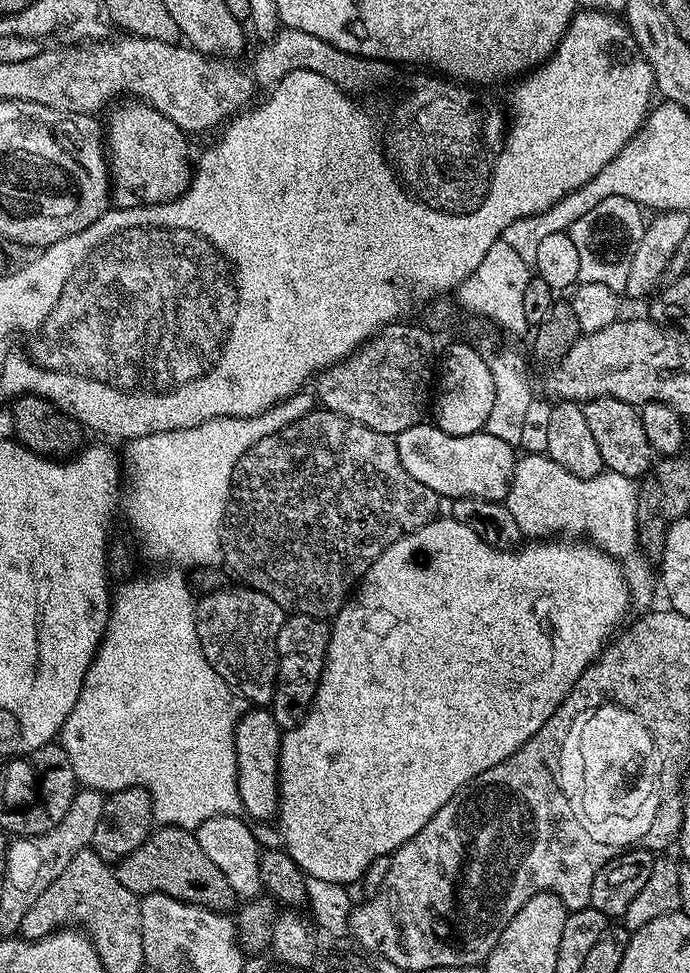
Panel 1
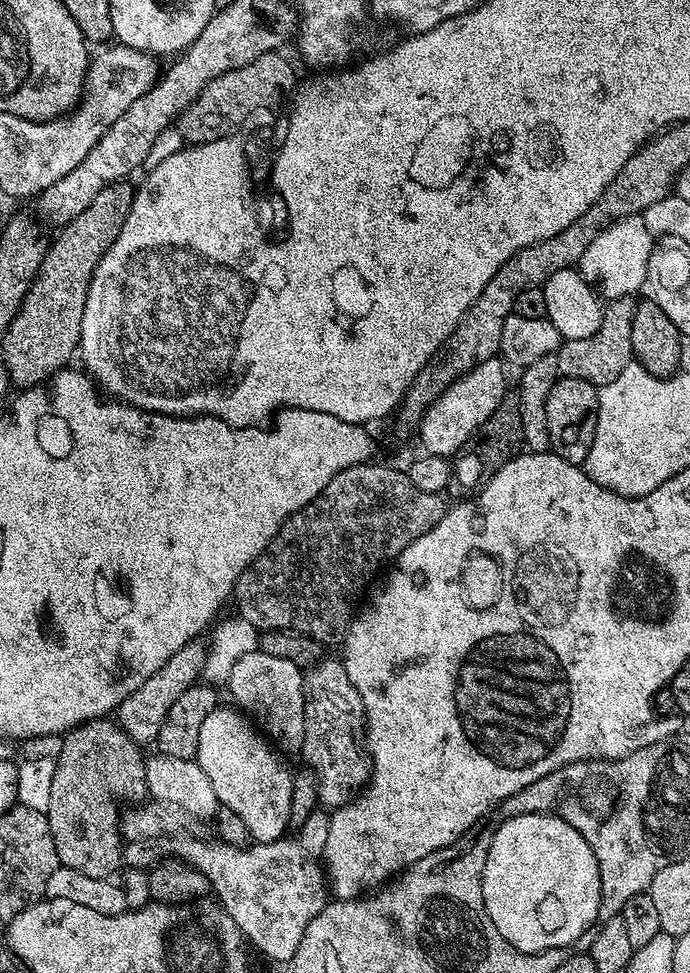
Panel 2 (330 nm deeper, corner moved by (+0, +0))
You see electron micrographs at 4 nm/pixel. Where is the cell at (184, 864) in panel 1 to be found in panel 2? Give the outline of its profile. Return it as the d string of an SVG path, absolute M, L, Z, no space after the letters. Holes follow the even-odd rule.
M112 718L88 720L63 733L60 756L55 757L56 769L50 785L50 806L46 813L50 822L50 834L58 850L61 865L77 876L107 880L117 875L116 867L122 864L121 813L116 812L116 800L140 802L148 796L146 782L146 756L141 745L136 744Z

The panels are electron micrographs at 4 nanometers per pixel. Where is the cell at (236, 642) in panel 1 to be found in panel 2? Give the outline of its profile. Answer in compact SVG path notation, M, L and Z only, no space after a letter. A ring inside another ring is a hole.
M259 650L242 654L242 658L234 662L234 670L230 670L226 691L236 699L235 707L251 717L255 727L281 753L300 752L306 730L304 672L294 662Z

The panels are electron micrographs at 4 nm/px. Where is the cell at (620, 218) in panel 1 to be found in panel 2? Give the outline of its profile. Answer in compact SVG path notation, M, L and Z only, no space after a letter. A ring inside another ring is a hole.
M643 215L627 216L616 220L590 246L586 246L586 254L582 254L578 272L584 275L588 284L593 284L604 295L605 301L617 300L623 296L635 297L636 291L643 289L648 282L648 263L654 247L654 238L650 230L646 230Z

